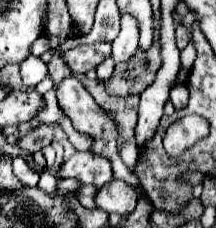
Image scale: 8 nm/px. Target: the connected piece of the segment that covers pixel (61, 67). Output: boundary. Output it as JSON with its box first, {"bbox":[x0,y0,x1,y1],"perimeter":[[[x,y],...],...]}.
{"bbox":[49,55,71,89],"perimeter":[[[55,55],[55,57],[49,61],[49,77],[53,79],[55,89],[57,89],[59,79],[61,79],[61,77],[67,77],[69,73],[71,73],[71,71],[69,71],[69,67],[65,65],[65,61],[61,59],[61,55]]]}

